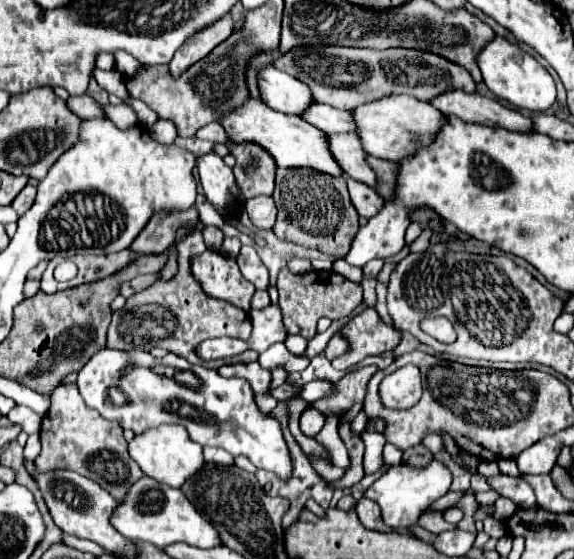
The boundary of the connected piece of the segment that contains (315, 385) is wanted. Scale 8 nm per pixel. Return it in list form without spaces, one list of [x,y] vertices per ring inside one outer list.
[[[313,380],[301,386],[299,390],[299,398],[303,398],[305,402],[313,402],[317,398],[323,398],[325,394],[333,392],[333,384],[330,381]]]

